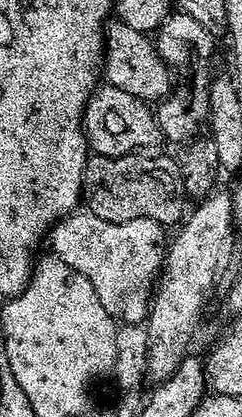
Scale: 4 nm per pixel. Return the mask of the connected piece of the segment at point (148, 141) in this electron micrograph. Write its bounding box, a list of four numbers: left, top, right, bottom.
[84,85,163,157]

